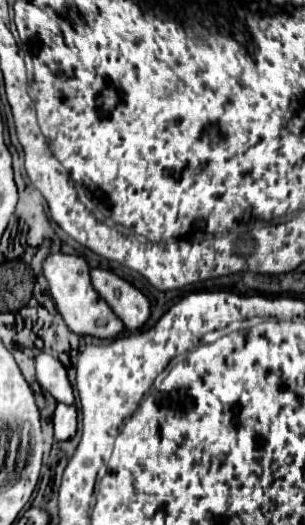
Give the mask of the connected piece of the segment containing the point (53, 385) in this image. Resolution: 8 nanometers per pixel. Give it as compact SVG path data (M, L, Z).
M40 351L36 355L36 377L38 377L38 383L42 385L42 389L52 393L56 397L56 401L68 403L68 405L74 403L74 391L68 381L66 369L56 357Z

